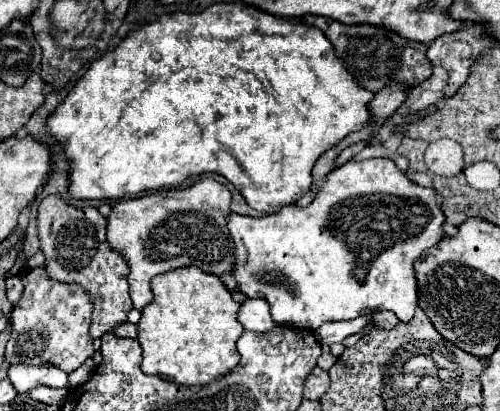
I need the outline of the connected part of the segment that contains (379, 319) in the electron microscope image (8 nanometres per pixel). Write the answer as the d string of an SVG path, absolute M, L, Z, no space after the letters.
M382 310L382 312L376 312L374 316L372 316L372 322L376 324L376 326L382 326L382 328L394 328L396 324L398 324L398 318L396 318L396 314L394 312L388 312L388 310Z

